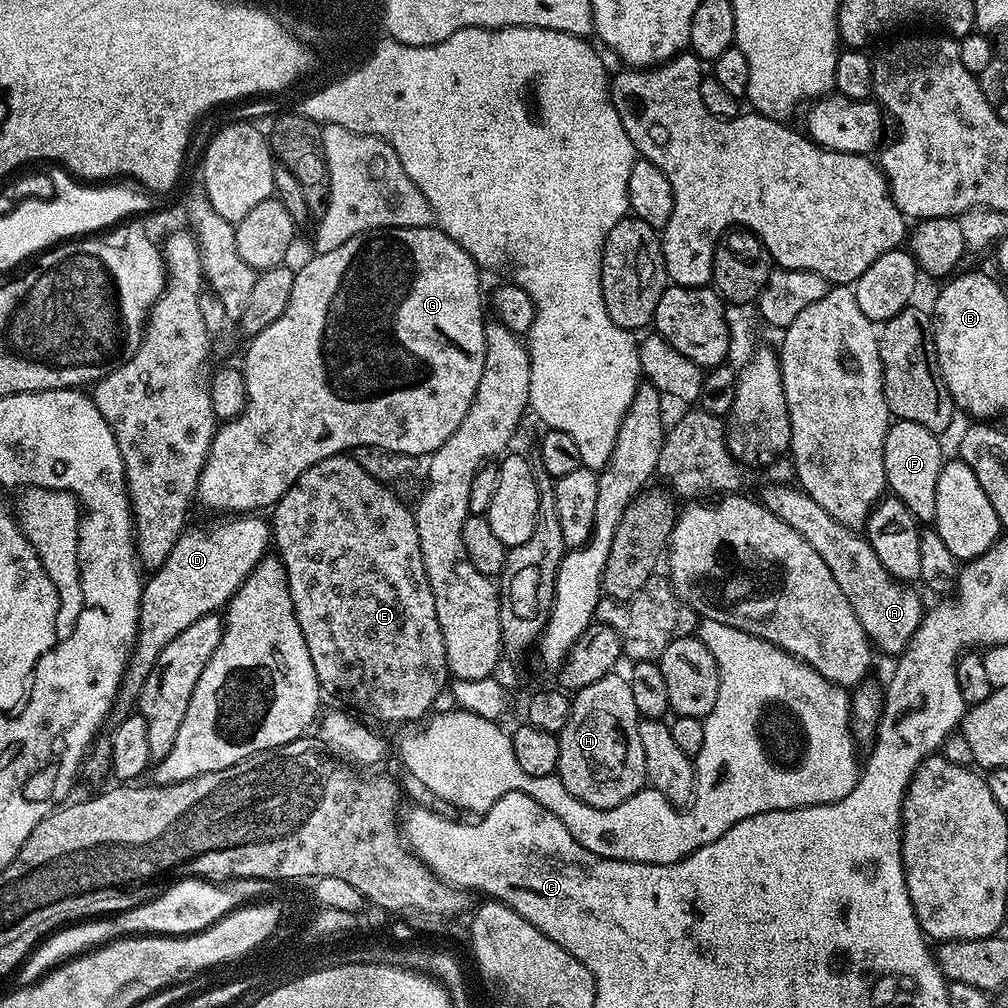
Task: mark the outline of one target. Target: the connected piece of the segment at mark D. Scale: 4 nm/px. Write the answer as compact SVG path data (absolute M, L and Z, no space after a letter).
M224 514L213 524L204 524L201 528L185 527L184 533L174 542L166 562L162 562L160 568L151 573L152 577L144 580L144 589L140 599L140 630L136 633L136 642L130 649L128 664L124 667L124 677L120 683L120 690L116 694L115 711L120 714L128 714L137 707L140 699L140 691L150 674L150 670L156 665L158 654L166 646L166 642L174 642L190 622L198 622L198 618L219 613L227 605L228 601L246 582L250 570L258 566L262 557L269 555L270 545L273 543L272 530L267 519L263 520L260 514Z

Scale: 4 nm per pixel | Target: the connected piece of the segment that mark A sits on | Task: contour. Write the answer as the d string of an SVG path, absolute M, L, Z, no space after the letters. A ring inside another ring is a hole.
M776 484L765 490L762 502L775 516L782 518L786 526L798 530L798 534L802 534L802 538L806 538L806 542L818 550L822 562L830 566L834 582L838 582L842 594L846 594L846 602L854 606L854 614L858 614L858 622L862 622L869 641L879 651L881 648L893 654L903 652L908 647L908 640L918 630L926 611L926 604L920 601L919 594L912 589L915 587L893 578L890 570L878 562L878 554L874 554L867 539L859 531L842 526L842 522L830 518L830 514L826 514L826 510L822 510L822 506L818 506L818 502L814 502L814 498L810 498L803 488Z

